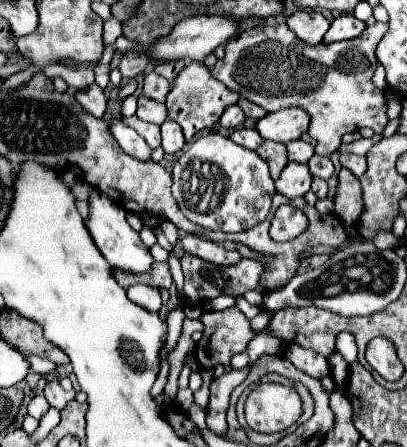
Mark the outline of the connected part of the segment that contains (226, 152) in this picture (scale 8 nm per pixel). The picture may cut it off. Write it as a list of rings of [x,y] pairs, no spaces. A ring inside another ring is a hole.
[[[210,132],[192,142],[172,170],[172,194],[180,210],[194,224],[208,230],[240,232],[262,222],[272,204],[274,180],[270,178],[268,164],[252,150],[240,148],[230,138]]]

